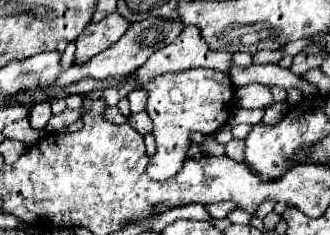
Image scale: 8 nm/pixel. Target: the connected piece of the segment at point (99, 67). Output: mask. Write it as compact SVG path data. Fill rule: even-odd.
M146 18L146 20L140 20L140 22L134 22L130 24L128 32L116 42L112 44L108 50L100 52L98 56L94 56L92 60L88 60L86 64L82 66L70 66L66 72L62 72L58 76L58 82L56 82L56 88L64 88L72 82L78 82L86 76L92 76L96 80L104 80L104 78L114 78L114 76L122 76L122 74L130 74L134 72L136 68L140 68L158 48L164 48L166 44L170 44L178 32L182 30L182 24L178 24L176 20L162 20L162 18Z

